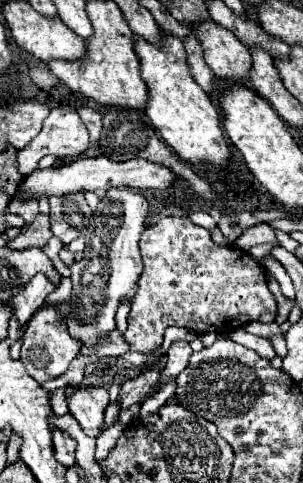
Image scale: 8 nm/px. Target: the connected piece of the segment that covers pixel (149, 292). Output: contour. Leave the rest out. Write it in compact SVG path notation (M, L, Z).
M162 217L158 225L144 229L140 239L140 251L144 259L144 271L138 279L138 291L132 299L128 329L122 335L132 351L138 353L158 351L164 339L164 329L172 325L186 327L198 335L202 333L222 335L228 333L228 329L238 329L252 321L272 323L276 319L278 305L268 289L264 267L238 247L214 243L210 231L194 225L188 217Z

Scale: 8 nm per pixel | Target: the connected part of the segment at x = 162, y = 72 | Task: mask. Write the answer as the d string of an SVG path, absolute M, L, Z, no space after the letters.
M162 31L162 45L148 43L140 35L134 35L132 45L140 59L140 75L150 93L146 115L150 117L162 141L186 163L212 163L224 169L230 159L230 147L226 145L226 137L220 127L220 113L212 105L208 93L192 79L182 41Z

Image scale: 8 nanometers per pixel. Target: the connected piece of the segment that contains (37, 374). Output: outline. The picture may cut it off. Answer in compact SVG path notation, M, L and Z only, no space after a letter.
M42 307L26 323L26 331L24 331L24 337L22 337L22 357L20 359L26 367L26 371L30 373L30 377L34 377L38 383L44 383L44 381L50 381L54 377L60 377L68 369L72 359L80 353L80 347L82 345L76 343L76 339L72 339L68 335L68 327L64 323L62 313L56 307Z

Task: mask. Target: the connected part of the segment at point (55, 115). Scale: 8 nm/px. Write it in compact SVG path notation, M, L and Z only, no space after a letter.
M54 107L50 115L44 119L40 133L17 153L18 170L25 177L38 168L38 163L45 155L57 157L80 157L90 147L88 131L76 113L74 107Z

